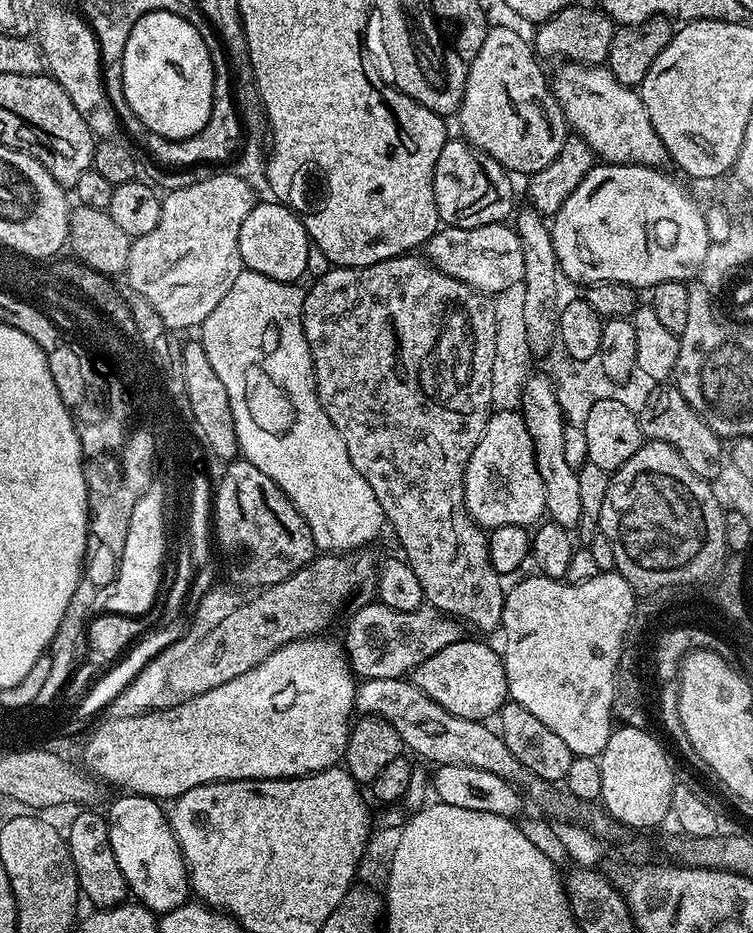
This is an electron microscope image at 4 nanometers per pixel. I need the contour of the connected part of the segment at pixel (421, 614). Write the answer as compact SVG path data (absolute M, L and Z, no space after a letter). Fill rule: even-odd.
M366 602L357 608L360 609L353 614L342 644L353 673L361 679L405 677L427 658L433 657L462 636L461 625L453 617L431 606L422 606L416 611L398 611L379 602Z

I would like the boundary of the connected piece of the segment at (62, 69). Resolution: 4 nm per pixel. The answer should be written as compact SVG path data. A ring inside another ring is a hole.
M79 11L48 12L38 20L38 43L44 63L52 79L57 80L70 94L74 110L82 114L82 122L92 131L93 137L112 138L117 135L118 121L112 111L112 103L104 89L104 78L100 75L100 47L92 27Z

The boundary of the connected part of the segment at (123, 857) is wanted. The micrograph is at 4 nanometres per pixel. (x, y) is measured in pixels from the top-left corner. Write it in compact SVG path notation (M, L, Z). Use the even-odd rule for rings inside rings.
M120 794L116 804L106 808L110 830L110 850L118 858L118 870L128 883L128 891L151 912L163 914L176 908L190 896L188 870L182 866L180 848L172 839L166 816L156 812L157 805L149 797Z

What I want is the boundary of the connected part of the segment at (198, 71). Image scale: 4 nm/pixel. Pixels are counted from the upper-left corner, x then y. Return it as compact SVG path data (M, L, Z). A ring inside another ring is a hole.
M147 12L134 22L134 30L126 38L126 54L122 54L122 82L126 102L130 102L130 110L138 114L142 126L174 140L198 134L212 113L215 77L210 50L186 18L169 12Z

